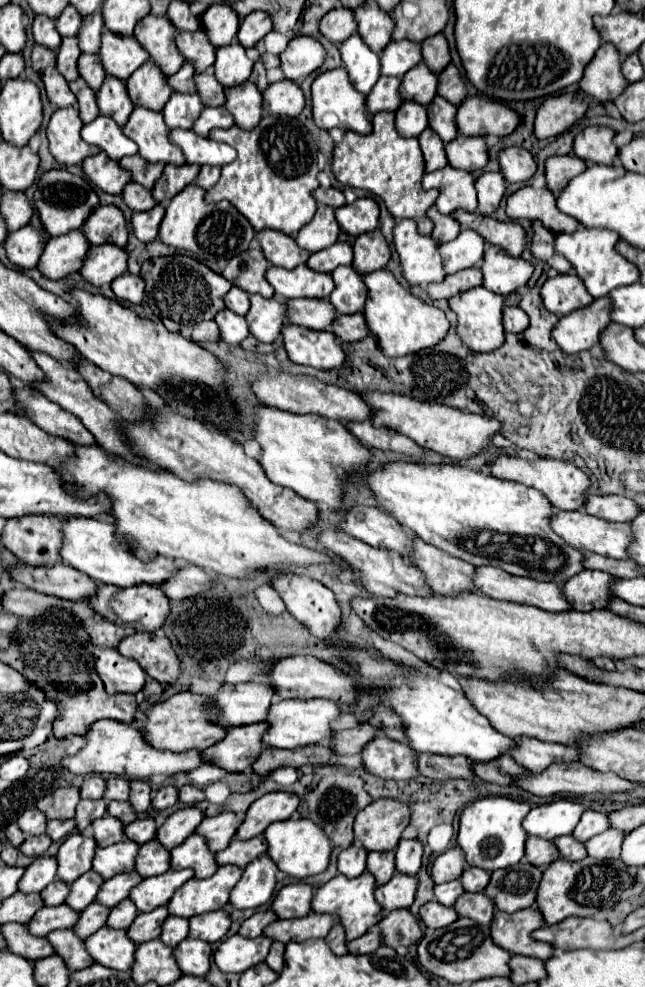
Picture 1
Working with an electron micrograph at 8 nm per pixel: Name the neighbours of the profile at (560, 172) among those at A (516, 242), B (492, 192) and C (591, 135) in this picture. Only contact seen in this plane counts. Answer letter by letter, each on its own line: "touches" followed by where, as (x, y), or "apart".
A: apart
B: apart
C: touches (580, 157)

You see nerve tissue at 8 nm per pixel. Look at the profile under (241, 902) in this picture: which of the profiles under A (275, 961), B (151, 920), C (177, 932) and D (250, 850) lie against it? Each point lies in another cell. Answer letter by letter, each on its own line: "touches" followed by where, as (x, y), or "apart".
A: apart
B: apart
C: apart
D: touches (253, 860)

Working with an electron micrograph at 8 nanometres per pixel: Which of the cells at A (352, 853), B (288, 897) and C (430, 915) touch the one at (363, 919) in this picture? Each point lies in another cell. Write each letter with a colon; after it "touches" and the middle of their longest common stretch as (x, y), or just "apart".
A: touches (350, 877)
B: touches (312, 899)
C: apart

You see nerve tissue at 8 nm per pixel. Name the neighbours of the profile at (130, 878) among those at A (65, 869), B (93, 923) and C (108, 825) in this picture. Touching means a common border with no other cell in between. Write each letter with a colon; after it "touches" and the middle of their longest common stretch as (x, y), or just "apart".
A: apart
B: touches (103, 903)
C: apart

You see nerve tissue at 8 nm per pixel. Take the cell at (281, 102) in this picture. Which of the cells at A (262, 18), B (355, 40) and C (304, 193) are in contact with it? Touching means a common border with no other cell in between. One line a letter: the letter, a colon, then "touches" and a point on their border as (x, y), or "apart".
A: apart
B: apart
C: touches (279, 114)

